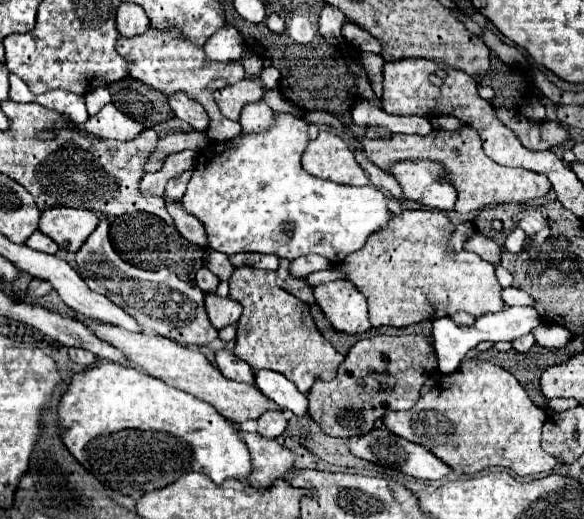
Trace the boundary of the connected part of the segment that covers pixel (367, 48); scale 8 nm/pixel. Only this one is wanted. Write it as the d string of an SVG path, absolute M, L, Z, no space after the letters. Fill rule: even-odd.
M345 22L343 24L343 38L347 42L351 42L355 48L359 48L361 52L373 52L373 54L381 54L381 44L379 40L375 40L371 34L367 34L363 28L359 28L353 22Z

